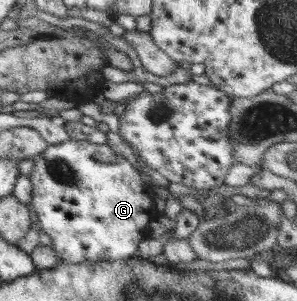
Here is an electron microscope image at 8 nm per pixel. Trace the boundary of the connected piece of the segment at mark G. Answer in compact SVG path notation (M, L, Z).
M85 139L47 144L44 152L34 160L34 169L29 174L31 206L38 215L39 227L51 238L51 247L58 258L78 264L135 256L138 244L149 236L149 223L158 216L154 193L138 173L108 145L93 144Z

